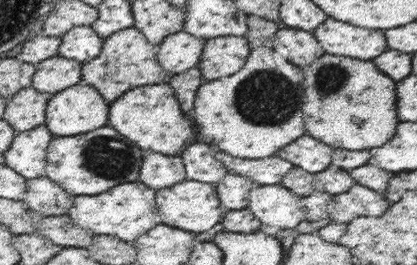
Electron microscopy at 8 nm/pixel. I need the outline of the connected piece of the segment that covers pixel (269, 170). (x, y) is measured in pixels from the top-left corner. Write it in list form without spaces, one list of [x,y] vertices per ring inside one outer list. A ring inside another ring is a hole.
[[[215,151],[214,156],[228,169],[228,173],[245,176],[259,186],[280,184],[294,166],[277,155],[265,159],[241,159],[224,151]]]

